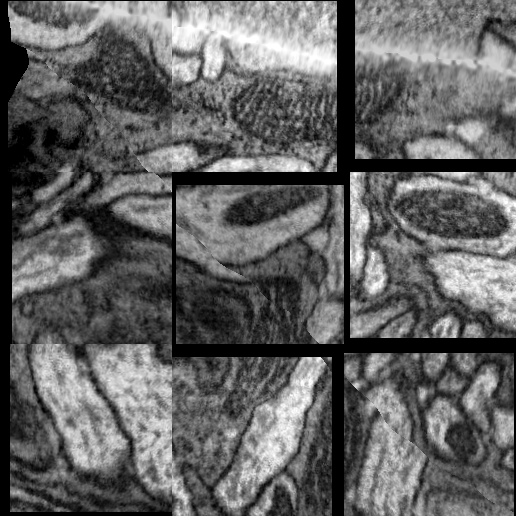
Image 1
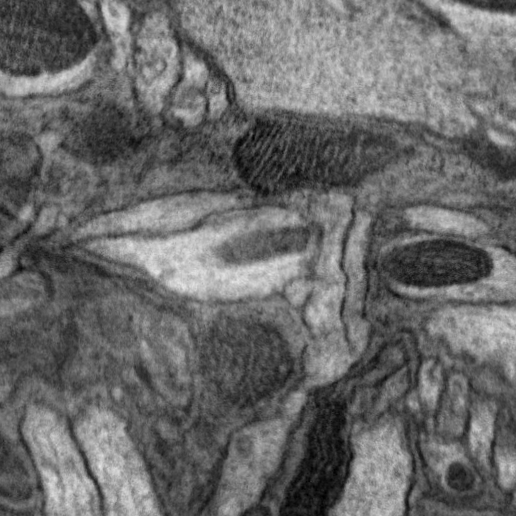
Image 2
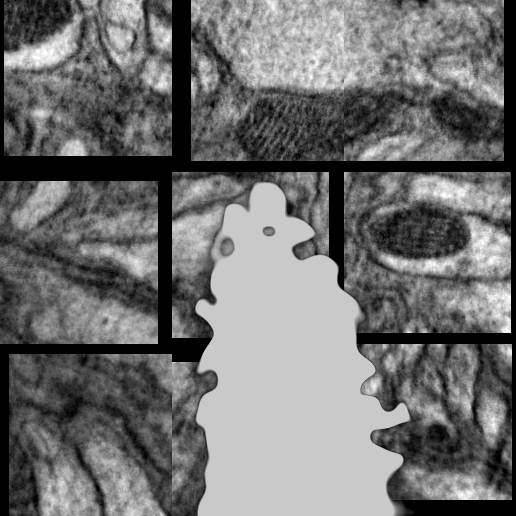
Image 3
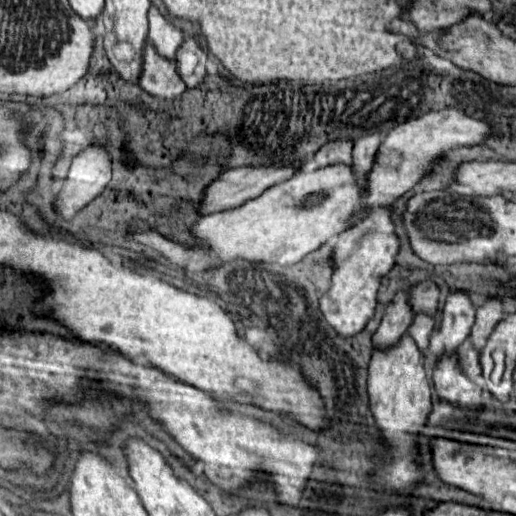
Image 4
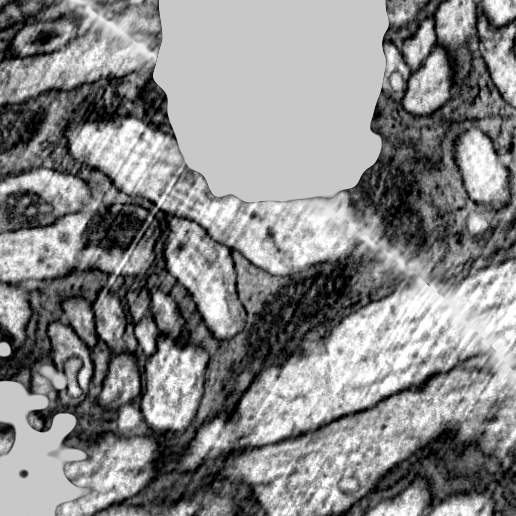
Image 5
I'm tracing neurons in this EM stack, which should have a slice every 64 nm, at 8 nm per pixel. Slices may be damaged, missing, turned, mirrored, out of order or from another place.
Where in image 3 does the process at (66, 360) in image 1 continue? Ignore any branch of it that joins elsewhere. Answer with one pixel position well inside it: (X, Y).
(69, 505)

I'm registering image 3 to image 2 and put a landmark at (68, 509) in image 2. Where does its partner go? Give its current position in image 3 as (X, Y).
(62, 500)

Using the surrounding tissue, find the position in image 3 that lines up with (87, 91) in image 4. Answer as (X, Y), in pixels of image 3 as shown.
(77, 72)

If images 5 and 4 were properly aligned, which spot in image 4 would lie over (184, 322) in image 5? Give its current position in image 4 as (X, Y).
(387, 311)

